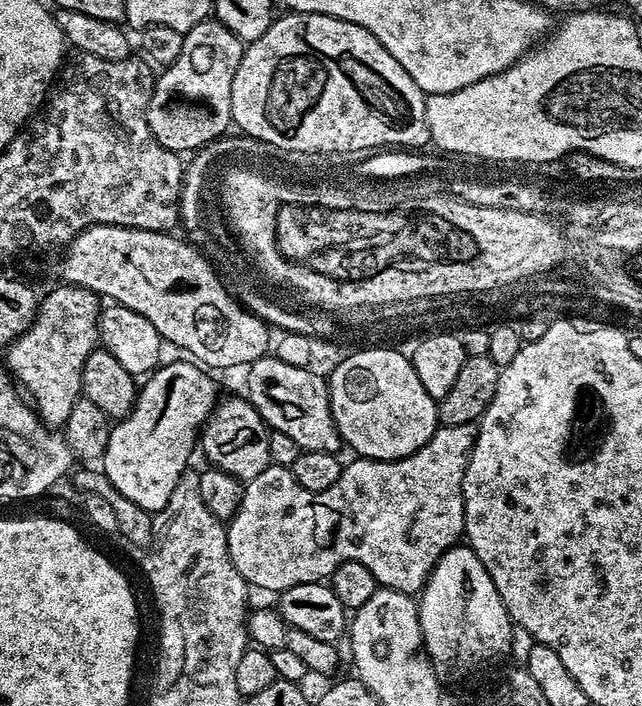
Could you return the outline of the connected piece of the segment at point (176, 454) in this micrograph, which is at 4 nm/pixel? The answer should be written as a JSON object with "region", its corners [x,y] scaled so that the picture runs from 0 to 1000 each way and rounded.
{"region":[[[293,507],[280,508],[287,510],[274,510],[269,516],[251,514],[217,545],[206,579],[170,605],[159,647],[159,667],[176,684],[178,693],[235,728],[249,725],[252,717],[259,717],[271,688],[294,661],[293,650],[299,639],[307,639],[308,619],[340,571],[336,544],[324,534],[329,531],[310,514]]]}

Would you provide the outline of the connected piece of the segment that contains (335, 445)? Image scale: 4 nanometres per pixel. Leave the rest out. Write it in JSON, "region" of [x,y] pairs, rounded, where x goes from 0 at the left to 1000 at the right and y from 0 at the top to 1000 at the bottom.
{"region":[[[413,501],[402,507],[385,523],[386,527],[386,555],[383,565],[393,571],[396,581],[411,593],[413,601],[425,612],[447,615],[450,620],[458,620],[464,626],[469,640],[483,637],[502,637],[503,640],[528,642],[533,635],[530,612],[523,606],[523,599],[517,591],[517,576],[506,540],[497,533],[484,533],[467,521],[456,521],[449,510],[438,510],[435,503]]]}

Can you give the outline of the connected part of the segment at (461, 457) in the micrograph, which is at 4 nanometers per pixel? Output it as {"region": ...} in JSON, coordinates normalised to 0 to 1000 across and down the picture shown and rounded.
{"region":[[[721,601],[706,606],[685,603],[681,605],[679,612],[670,620],[670,626],[664,626],[664,632],[657,632],[650,640],[625,652],[550,650],[550,657],[537,656],[531,661],[526,683],[520,683],[520,688],[514,688],[514,694],[502,694],[500,697],[484,697],[470,688],[464,688],[464,683],[458,683],[458,671],[453,663],[442,663],[438,657],[419,657],[414,666],[408,666],[408,671],[402,671],[402,677],[385,681],[379,687],[377,711],[371,717],[371,722],[361,729],[361,735],[354,738],[352,742],[355,749],[355,783],[371,807],[371,813],[377,813],[377,819],[394,834],[413,833],[417,839],[435,841],[445,837],[452,830],[509,823],[519,807],[533,802],[533,796],[550,793],[551,796],[564,796],[564,802],[570,802],[570,807],[576,807],[576,813],[583,813],[587,829],[637,841],[653,840],[660,826],[665,824],[667,814],[676,807],[682,790],[688,790],[688,785],[696,776],[712,775],[715,765],[710,763],[718,763],[723,759],[723,673],[726,671],[726,660],[735,647],[735,633],[741,630],[743,610],[741,601]]]}

